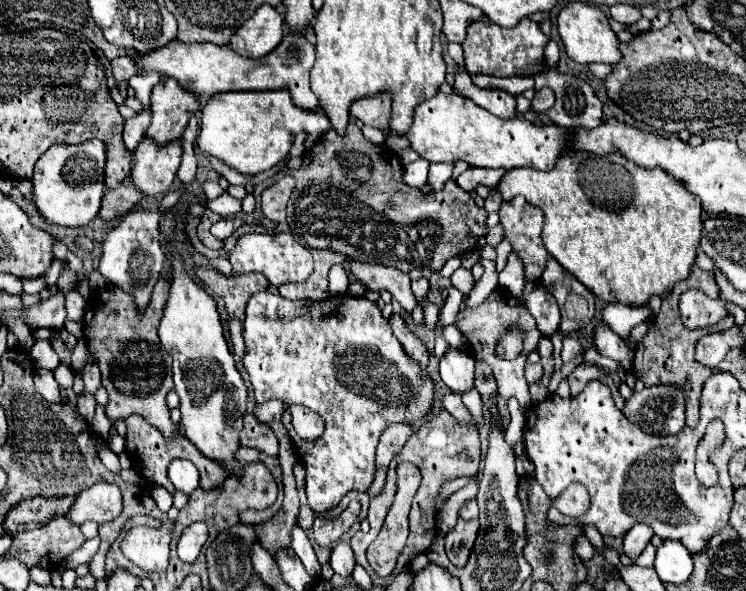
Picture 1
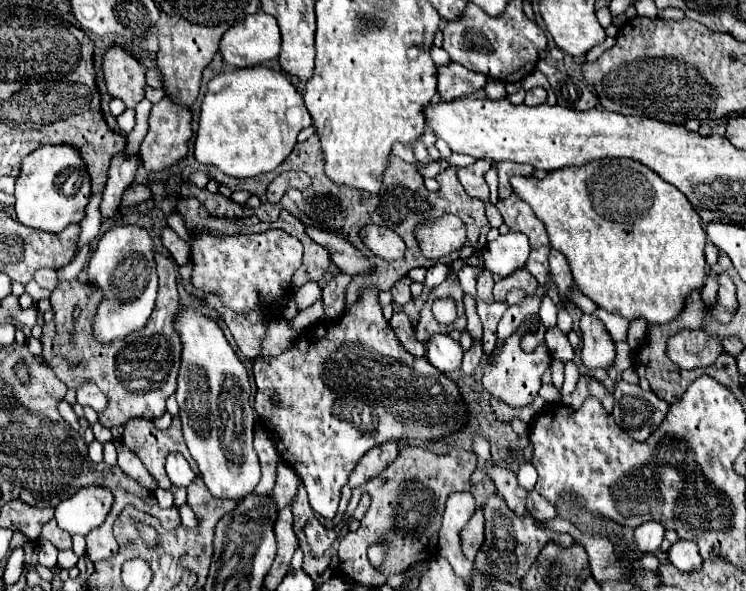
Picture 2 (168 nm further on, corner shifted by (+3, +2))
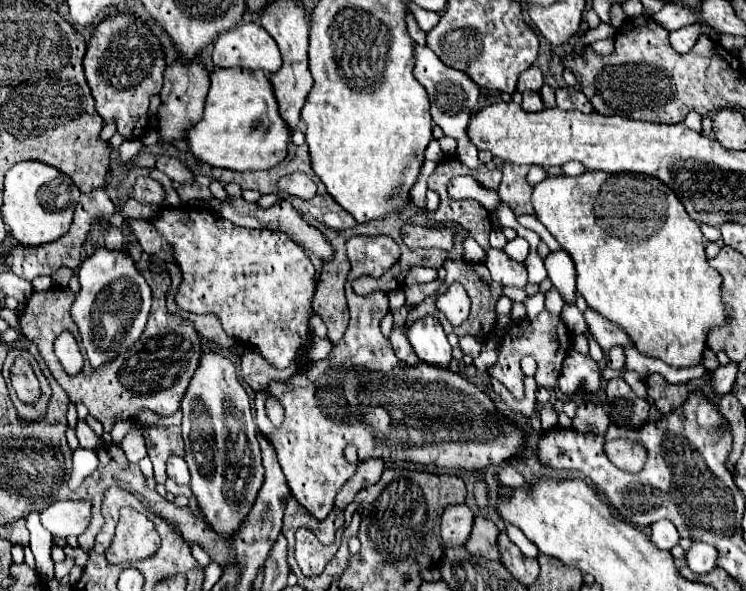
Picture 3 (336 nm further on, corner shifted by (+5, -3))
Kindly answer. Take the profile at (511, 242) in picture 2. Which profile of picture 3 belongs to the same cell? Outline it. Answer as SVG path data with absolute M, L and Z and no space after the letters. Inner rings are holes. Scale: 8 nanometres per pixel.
M516 237L516 239L508 241L508 245L504 247L504 253L514 261L524 263L524 259L528 257L528 241L522 237Z

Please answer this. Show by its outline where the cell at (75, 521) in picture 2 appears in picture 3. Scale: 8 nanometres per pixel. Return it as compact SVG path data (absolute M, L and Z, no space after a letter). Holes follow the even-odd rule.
M54 501L40 513L40 521L54 537L78 537L90 523L90 503Z

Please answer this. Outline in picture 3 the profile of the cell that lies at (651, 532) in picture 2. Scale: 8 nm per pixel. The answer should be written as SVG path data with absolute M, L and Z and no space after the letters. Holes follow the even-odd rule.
M662 519L662 521L656 521L654 525L652 525L652 543L658 547L658 549L672 549L674 545L678 545L678 539L680 539L680 535L678 535L678 531L676 531L676 527L670 523L670 521L666 521L666 519Z

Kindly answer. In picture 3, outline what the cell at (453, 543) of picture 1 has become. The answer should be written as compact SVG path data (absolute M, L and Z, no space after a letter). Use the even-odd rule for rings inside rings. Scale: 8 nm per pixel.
M478 515L474 519L474 529L472 535L466 541L466 549L472 555L480 555L486 559L494 559L500 561L500 551L498 551L498 527L494 525L494 521Z

